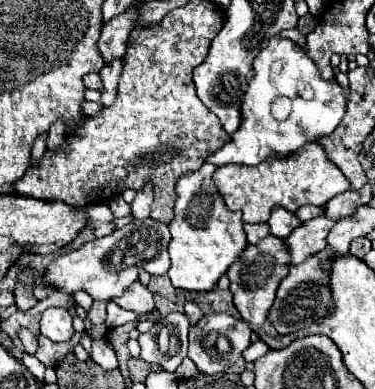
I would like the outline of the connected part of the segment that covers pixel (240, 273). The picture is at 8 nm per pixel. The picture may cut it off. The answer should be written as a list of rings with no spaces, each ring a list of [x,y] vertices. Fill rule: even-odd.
[[[267,237],[263,241],[259,241],[257,245],[251,245],[247,251],[245,251],[245,257],[237,263],[233,263],[229,267],[229,281],[231,281],[231,293],[233,293],[233,303],[235,307],[239,309],[243,321],[249,321],[251,329],[255,333],[259,333],[261,341],[265,341],[271,349],[283,349],[287,347],[293,339],[301,337],[301,333],[293,333],[293,335],[279,335],[273,325],[269,323],[269,309],[275,301],[275,293],[277,293],[277,287],[281,283],[281,279],[287,275],[289,271],[289,265],[287,265],[287,257],[289,251],[285,249],[285,243],[279,239],[279,237]]]

